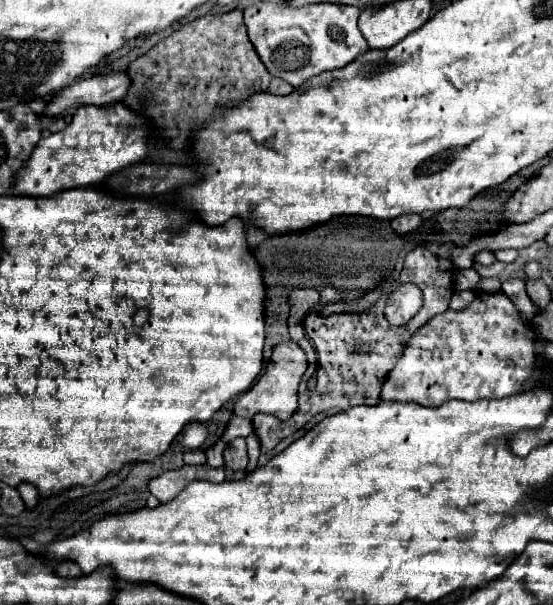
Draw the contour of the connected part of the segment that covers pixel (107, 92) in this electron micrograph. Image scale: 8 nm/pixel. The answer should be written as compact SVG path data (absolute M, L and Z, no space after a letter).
M125 72L79 80L71 86L63 88L61 92L57 92L57 96L53 96L47 102L43 116L59 116L65 110L81 106L81 104L105 106L105 104L121 102L127 88L129 88L129 76Z

